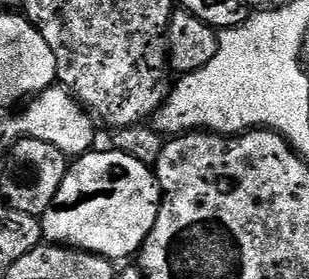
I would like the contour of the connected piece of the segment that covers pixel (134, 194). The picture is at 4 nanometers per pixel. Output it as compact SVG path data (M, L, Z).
M88 151L70 166L53 199L53 203L41 215L43 235L48 242L60 247L70 247L85 253L96 253L112 263L119 263L122 257L134 258L143 248L143 240L153 231L153 223L159 214L161 194L158 180L152 170L136 158L116 151L95 153Z

